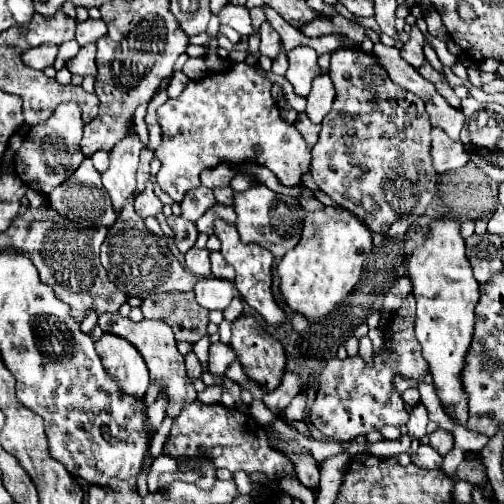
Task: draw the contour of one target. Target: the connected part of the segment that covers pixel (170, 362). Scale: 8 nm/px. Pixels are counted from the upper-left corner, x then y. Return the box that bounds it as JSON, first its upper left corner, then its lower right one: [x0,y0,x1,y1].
[98,314,196,418]

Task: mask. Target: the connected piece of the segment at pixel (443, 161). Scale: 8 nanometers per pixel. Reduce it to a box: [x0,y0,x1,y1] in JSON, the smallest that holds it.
[432,128,470,174]

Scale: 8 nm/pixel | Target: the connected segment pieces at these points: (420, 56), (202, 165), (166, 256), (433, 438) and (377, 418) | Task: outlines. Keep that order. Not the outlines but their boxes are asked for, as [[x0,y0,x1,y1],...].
[[400,26,424,70],[154,62,312,202],[100,188,198,298],[430,428,454,456],[310,294,432,442]]

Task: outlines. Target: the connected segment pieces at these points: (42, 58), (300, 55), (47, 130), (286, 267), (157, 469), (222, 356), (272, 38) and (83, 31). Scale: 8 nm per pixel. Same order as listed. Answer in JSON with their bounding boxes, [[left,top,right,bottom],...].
[[22,46,58,70],[286,46,322,96],[14,102,86,196],[278,206,372,320],[147,455,179,493],[208,342,236,376],[260,22,280,58],[76,18,108,46]]

